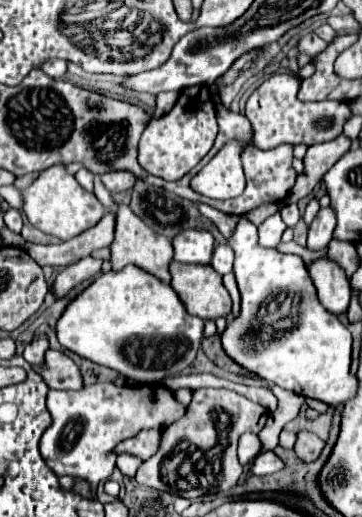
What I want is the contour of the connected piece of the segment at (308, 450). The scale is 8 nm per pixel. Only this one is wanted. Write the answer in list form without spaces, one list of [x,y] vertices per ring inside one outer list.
[[[300,431],[298,433],[298,441],[296,441],[296,455],[304,461],[304,463],[312,463],[320,457],[324,449],[324,441],[320,437],[316,437],[314,433],[308,433],[308,431]]]

